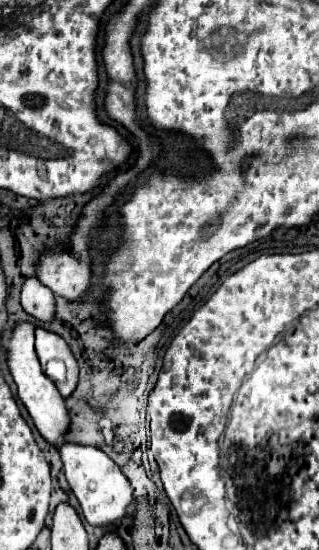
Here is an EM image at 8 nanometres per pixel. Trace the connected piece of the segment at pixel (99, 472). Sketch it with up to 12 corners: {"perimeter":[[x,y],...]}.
{"perimeter":[[93,446],[59,448],[91,526],[121,522],[135,504],[121,468]]}

